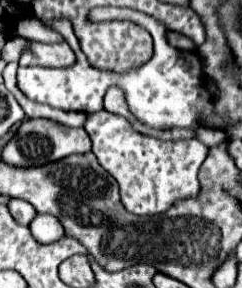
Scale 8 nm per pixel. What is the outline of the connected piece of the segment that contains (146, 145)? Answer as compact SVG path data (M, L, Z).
M107 111L89 113L83 129L93 141L93 153L101 167L117 179L121 201L127 211L137 215L159 215L171 209L177 201L197 199L201 195L199 169L209 155L209 147L199 139L177 143L149 139L137 135L125 119Z

